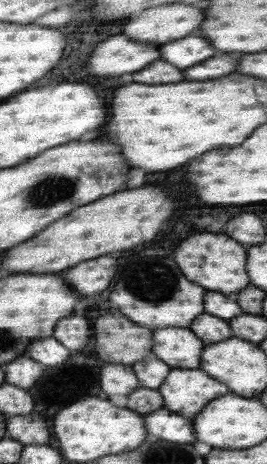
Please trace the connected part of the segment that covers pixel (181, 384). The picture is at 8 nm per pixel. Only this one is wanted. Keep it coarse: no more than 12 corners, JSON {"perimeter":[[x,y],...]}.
{"perimeter":[[171,369],[165,409],[195,417],[229,389],[201,369]]}

